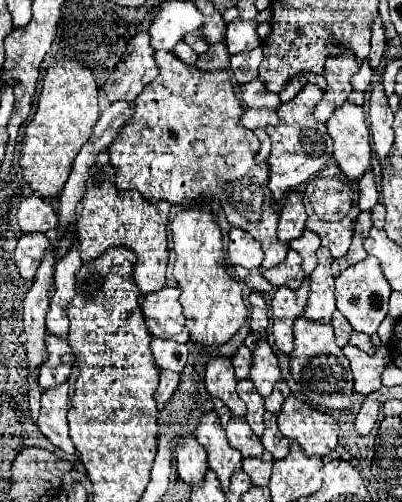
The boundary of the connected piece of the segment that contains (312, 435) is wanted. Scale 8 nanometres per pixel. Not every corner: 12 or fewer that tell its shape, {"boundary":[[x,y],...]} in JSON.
{"boundary":[[290,395],[278,429],[306,455],[336,449],[340,425]]}

